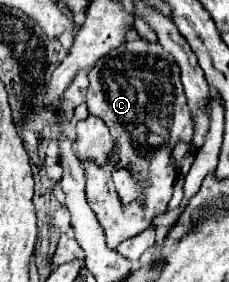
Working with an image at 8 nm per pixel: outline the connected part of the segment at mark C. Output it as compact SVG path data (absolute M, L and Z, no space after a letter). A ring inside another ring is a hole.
M142 37L126 41L124 47L112 49L90 71L90 87L86 103L90 113L100 117L114 139L114 149L108 155L108 163L98 167L94 161L82 161L86 171L86 195L88 205L96 213L100 227L104 229L110 249L122 241L138 235L150 227L150 221L168 211L172 197L172 185L176 181L176 169L172 165L172 149L178 143L190 143L194 135L192 119L186 105L186 95L180 83L180 67L160 43L148 43ZM126 167L136 179L148 179L144 195L124 207L120 195L112 183L112 171Z

